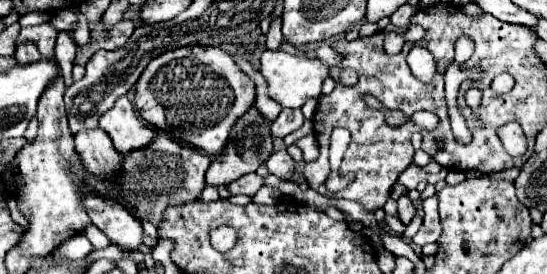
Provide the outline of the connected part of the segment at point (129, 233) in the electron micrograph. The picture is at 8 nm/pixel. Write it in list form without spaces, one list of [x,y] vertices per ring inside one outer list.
[[[97,195],[83,197],[83,207],[87,209],[93,225],[97,225],[111,239],[111,243],[129,251],[137,251],[141,247],[141,221],[127,209]]]

